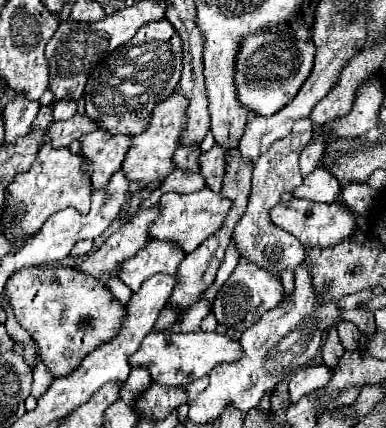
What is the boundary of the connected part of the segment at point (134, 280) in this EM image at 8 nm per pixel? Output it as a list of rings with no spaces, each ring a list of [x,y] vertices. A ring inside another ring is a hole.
[[[152,239],[134,257],[122,263],[118,277],[124,285],[128,285],[136,293],[142,281],[146,281],[156,273],[176,275],[182,259],[184,257],[180,255],[180,251],[176,251],[176,247],[172,247],[172,243],[156,243]]]

